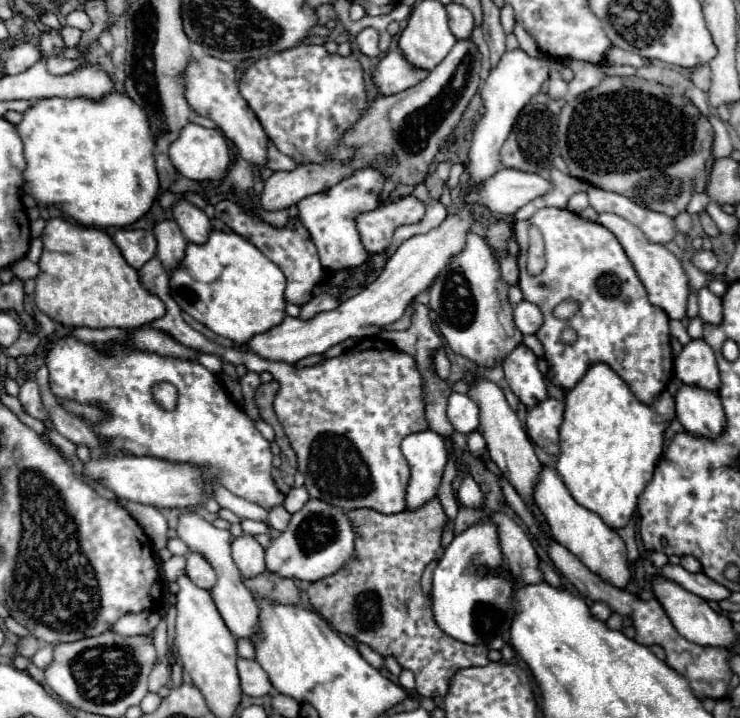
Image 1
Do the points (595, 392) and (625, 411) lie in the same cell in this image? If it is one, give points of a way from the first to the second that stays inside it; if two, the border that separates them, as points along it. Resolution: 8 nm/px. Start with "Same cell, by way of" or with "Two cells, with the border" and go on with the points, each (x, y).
Same cell, by way of (592, 399)

